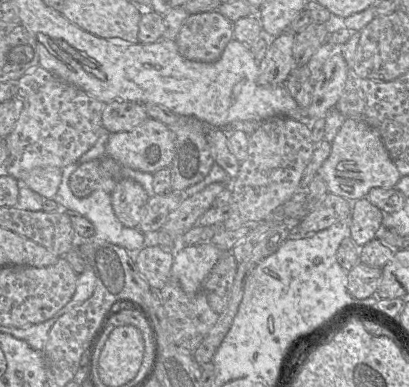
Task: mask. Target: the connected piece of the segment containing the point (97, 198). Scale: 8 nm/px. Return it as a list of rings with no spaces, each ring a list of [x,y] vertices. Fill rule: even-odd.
[[[72,164],[62,169],[62,180],[57,194],[54,197],[54,199],[60,204],[61,209],[70,214],[79,214],[88,219],[94,226],[95,231],[92,236],[93,238],[105,240],[121,246],[133,253],[139,251],[144,246],[144,243],[146,246],[146,234],[142,233],[137,227],[126,227],[118,220],[112,208],[111,194],[109,194],[109,192],[99,189],[86,196],[80,196],[76,195],[75,192],[70,189],[70,178],[68,181],[69,172],[74,172],[76,169],[77,167],[73,167]]]

